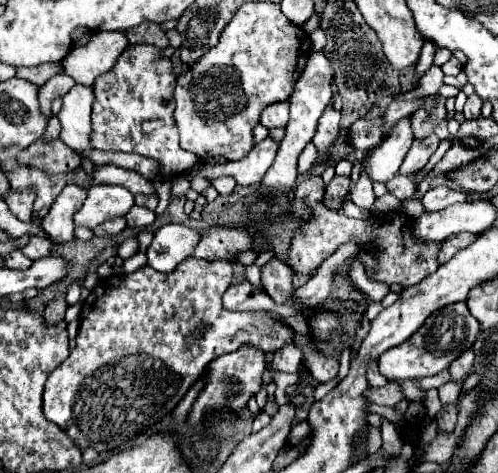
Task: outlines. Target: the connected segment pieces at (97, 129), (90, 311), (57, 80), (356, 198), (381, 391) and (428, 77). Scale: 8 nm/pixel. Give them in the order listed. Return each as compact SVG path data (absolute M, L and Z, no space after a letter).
M130 44L114 68L98 76L98 80L92 84L92 148L134 152L154 158L162 164L162 174L168 178L180 176L192 168L198 162L198 156L182 150L178 144L178 128L174 120L174 86L176 74L162 48L150 44Z
M186 258L182 264L178 264L178 268L170 274L162 274L150 266L142 266L132 274L114 274L110 278L104 278L96 284L96 288L88 294L88 298L82 302L82 312L80 312L80 330L76 336L76 348L70 352L70 356L48 376L46 380L46 388L44 388L44 416L58 424L62 430L68 432L68 436L74 440L74 444L78 444L82 450L84 448L94 448L96 452L108 452L108 450L116 450L120 446L124 446L128 440L132 440L134 436L138 436L140 432L148 432L150 428L154 428L154 424L166 416L168 412L172 412L172 408L176 408L176 404L182 400L182 396L188 392L188 388L204 374L206 366L228 352L236 352L242 346L252 346L262 350L266 356L278 352L280 348L284 348L286 344L294 344L294 336L296 332L292 330L292 326L284 320L274 320L270 318L266 312L232 312L226 310L222 306L222 294L224 288L230 286L232 280L232 264L226 260L200 260L200 258Z
M64 72L56 74L54 78L50 78L50 80L40 88L40 96L38 96L38 100L40 100L40 114L42 114L42 116L52 116L52 112L50 112L52 100L54 100L54 98L62 98L74 84L76 84L76 82L74 82L70 76L66 76Z
M360 172L358 182L350 188L350 192L344 196L342 202L354 202L360 208L370 210L374 204L374 192L372 192L372 180L366 176L366 172Z
M388 382L382 388L368 388L364 392L364 398L374 402L374 404L382 404L382 406L396 406L404 396L400 392L400 386L396 382Z
M433 65L420 79L417 88L399 94L396 99L415 100L421 97L427 97L438 93L443 85L444 73L441 67Z

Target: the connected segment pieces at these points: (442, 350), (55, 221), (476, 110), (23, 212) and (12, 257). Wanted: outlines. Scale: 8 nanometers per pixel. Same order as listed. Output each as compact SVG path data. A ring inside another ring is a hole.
M464 302L450 304L432 316L426 318L426 322L402 344L386 350L378 358L378 370L386 380L418 380L424 376L434 376L450 366L450 362L470 348L476 340L476 334L480 332L478 320L468 312L468 306Z
M68 184L58 194L54 204L50 206L50 212L42 218L42 230L48 234L48 240L52 240L54 244L64 244L74 240L70 224L84 200L86 200L86 190L76 184Z
M478 94L468 96L466 106L464 106L464 112L462 112L466 116L466 120L472 120L474 116L480 116L480 110L482 110L482 98Z
M10 188L8 194L4 196L4 202L8 204L10 212L14 212L14 216L18 216L22 222L30 222L34 200L36 200L36 192L30 188L28 190Z
M14 250L14 252L10 252L10 254L6 256L6 266L8 266L8 268L26 270L26 268L30 268L30 264L32 264L32 260L26 258L20 250Z

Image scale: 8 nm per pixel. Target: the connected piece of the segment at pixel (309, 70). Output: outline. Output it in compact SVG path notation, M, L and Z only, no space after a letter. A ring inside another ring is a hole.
M312 52L308 58L308 64L300 76L300 80L296 82L296 88L290 96L290 120L286 126L286 136L280 142L280 150L276 154L274 164L270 166L270 170L266 172L262 186L266 188L266 192L290 192L290 188L296 182L296 160L300 156L300 152L304 150L304 146L308 142L312 142L316 126L318 126L318 116L322 116L322 108L326 108L326 104L332 98L332 74L330 72L330 64L326 60L326 56L322 52Z

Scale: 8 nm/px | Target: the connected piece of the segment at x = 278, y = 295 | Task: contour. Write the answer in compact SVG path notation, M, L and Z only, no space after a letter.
M278 258L268 260L268 264L262 266L262 274L260 274L260 282L262 288L268 296L272 296L272 300L276 300L278 304L284 304L292 298L292 270Z

